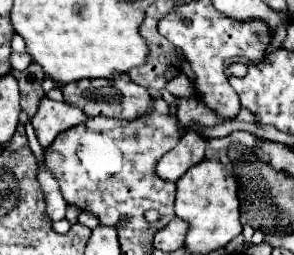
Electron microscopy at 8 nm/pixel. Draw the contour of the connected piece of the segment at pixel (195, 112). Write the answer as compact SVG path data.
M190 97L190 99L176 99L176 117L180 119L182 125L190 125L192 121L198 121L206 127L212 127L218 123L218 117L214 111L210 111L200 99Z

